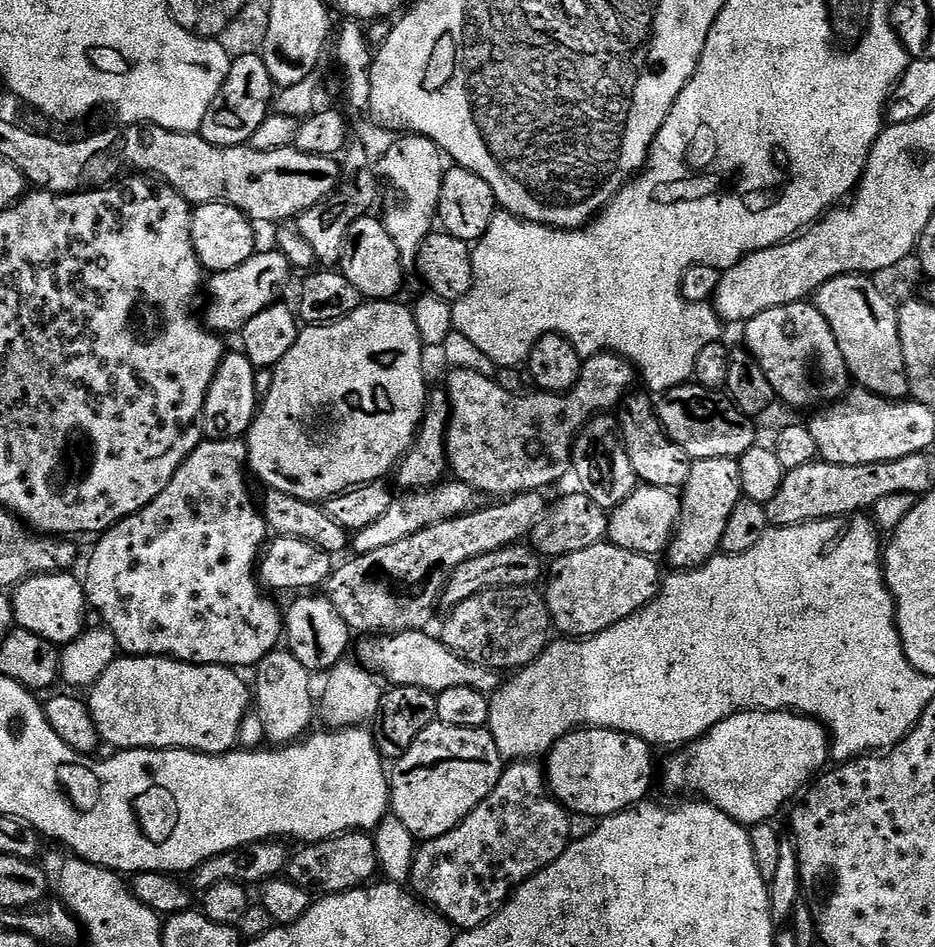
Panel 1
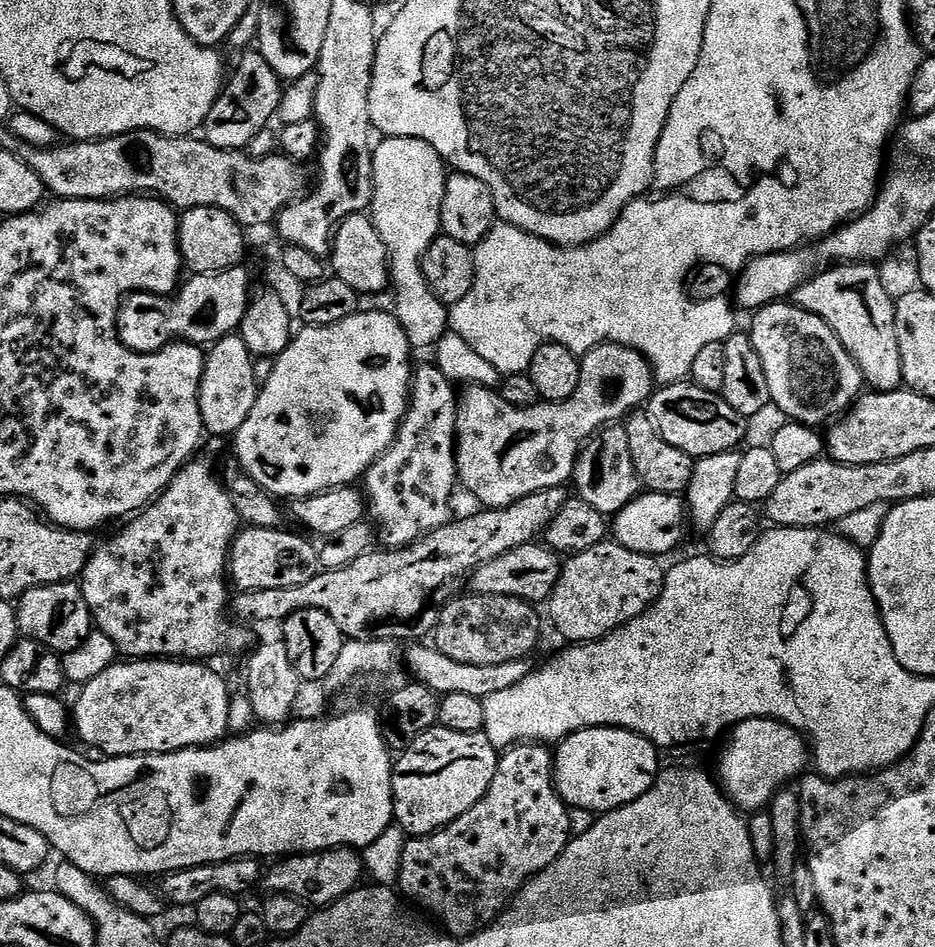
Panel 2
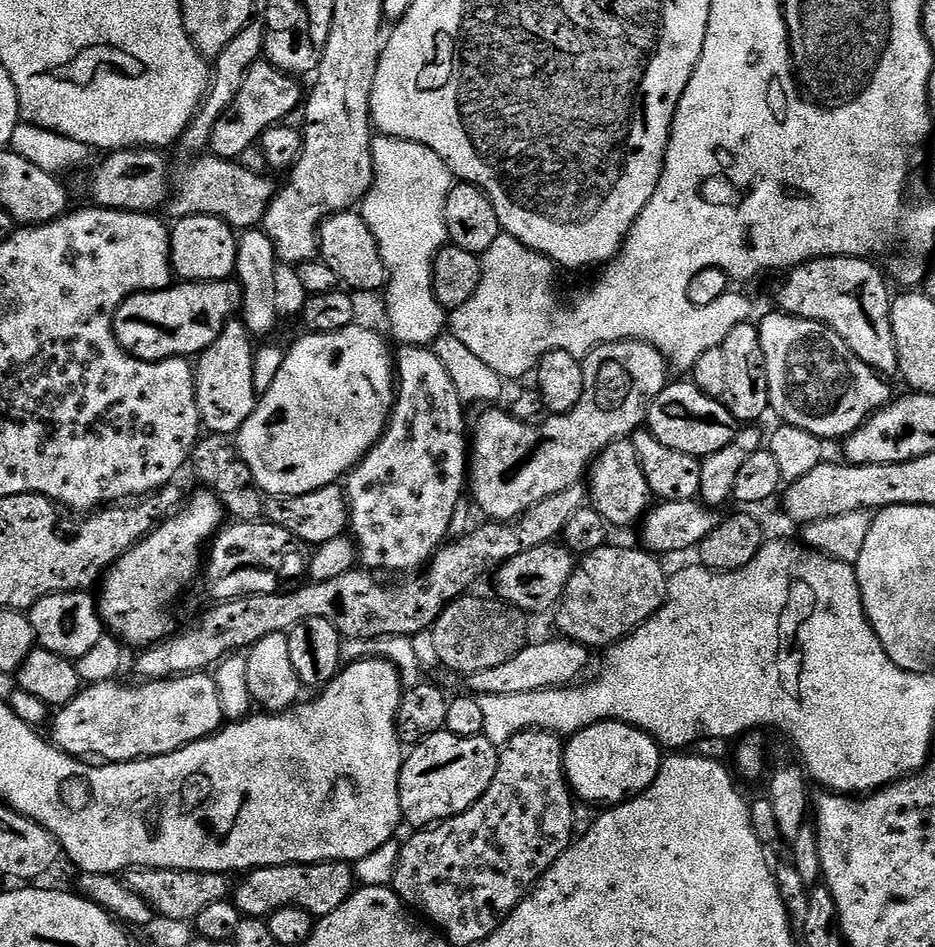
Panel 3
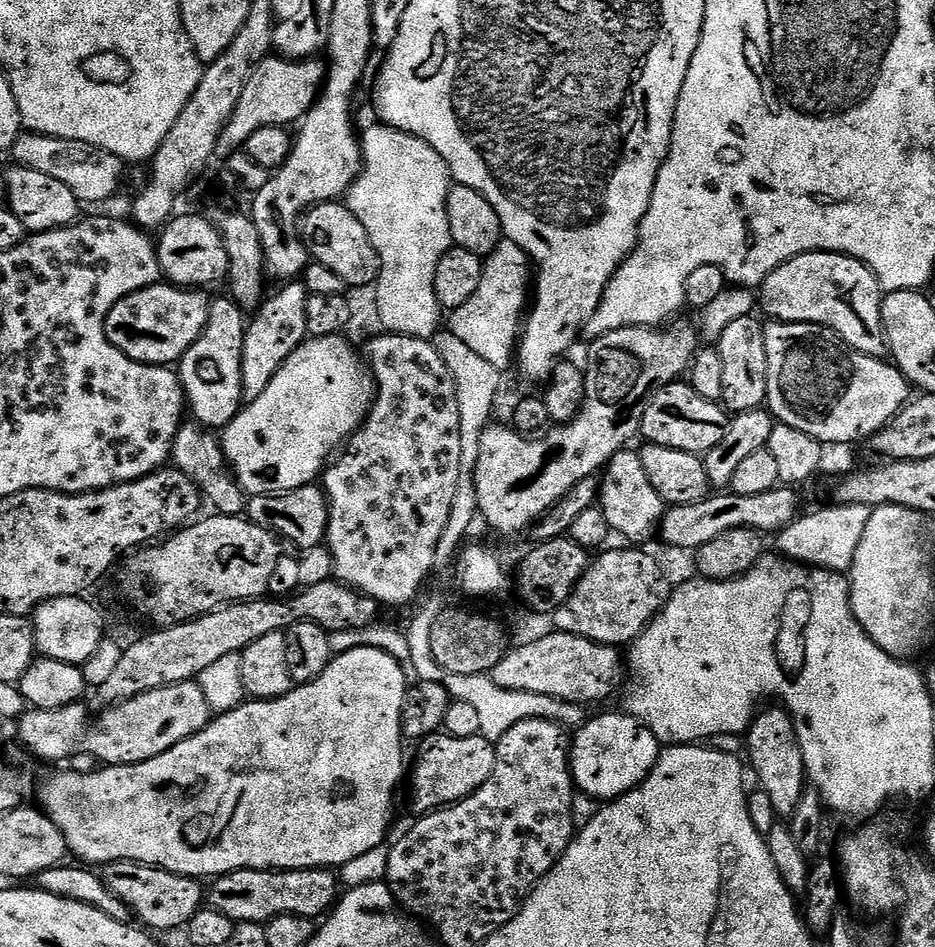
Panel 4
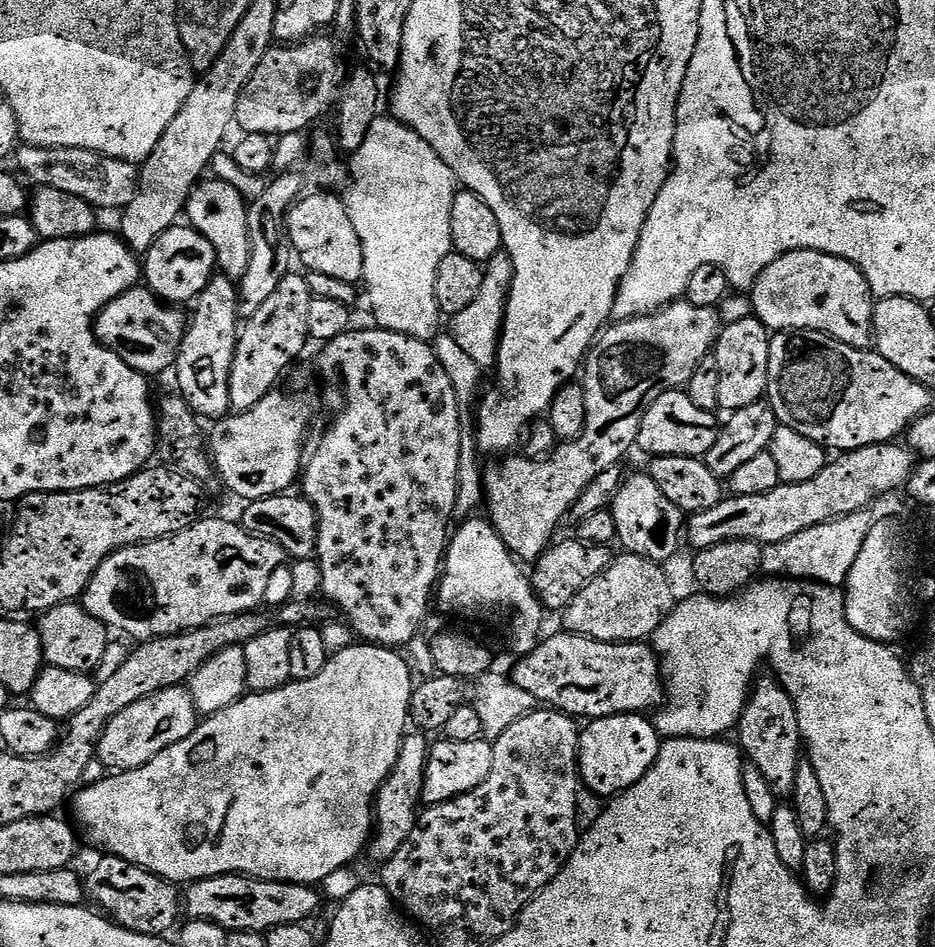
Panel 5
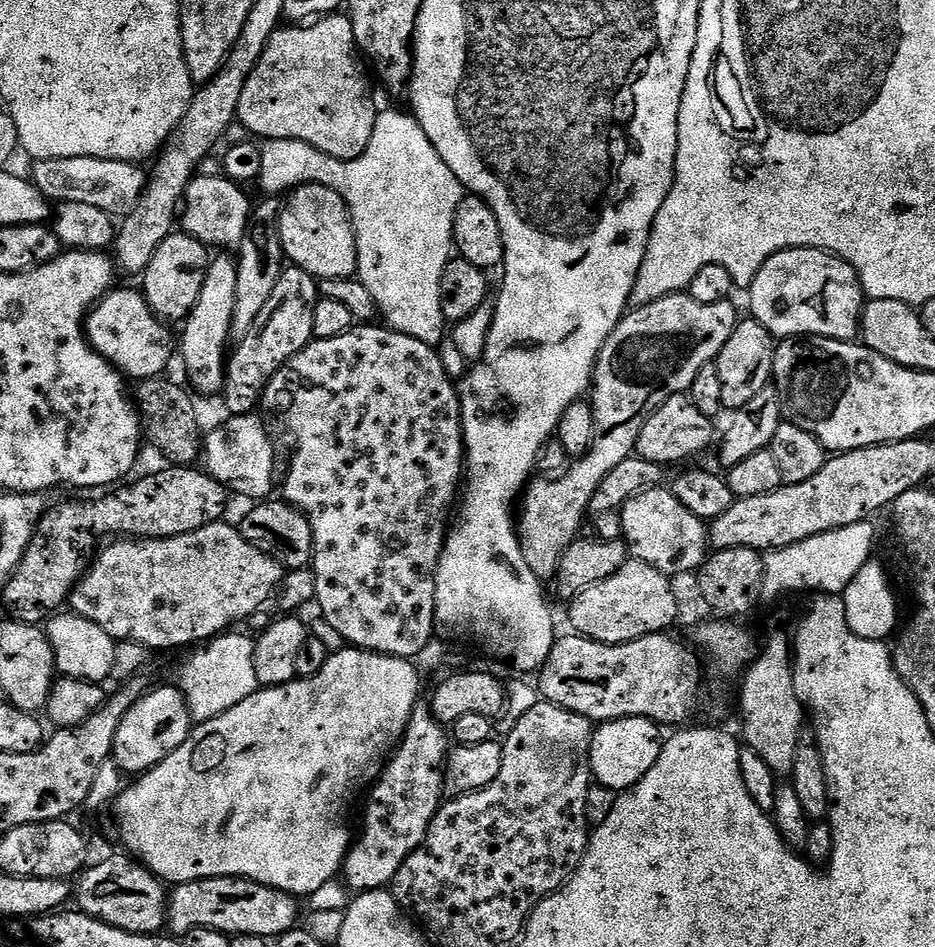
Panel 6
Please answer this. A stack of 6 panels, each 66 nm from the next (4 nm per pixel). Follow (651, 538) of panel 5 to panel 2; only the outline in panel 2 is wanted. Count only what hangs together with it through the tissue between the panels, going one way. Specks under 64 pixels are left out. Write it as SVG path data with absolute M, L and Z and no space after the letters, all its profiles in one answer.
M609 426L596 433L576 460L574 473L575 495L590 502L606 518L620 512L636 496L640 495L642 485L634 470L634 458L630 456L630 438L623 426Z

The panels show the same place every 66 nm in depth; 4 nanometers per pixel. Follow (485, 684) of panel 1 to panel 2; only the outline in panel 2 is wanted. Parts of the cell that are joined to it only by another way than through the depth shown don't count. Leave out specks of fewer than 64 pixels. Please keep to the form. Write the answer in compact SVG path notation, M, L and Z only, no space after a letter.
M416 642L407 649L406 668L419 683L426 685L441 697L470 694L473 698L484 701L490 698L490 694L498 694L502 690L518 686L518 682L528 676L530 664L528 660L515 660L502 662L498 666L470 666L466 662L454 662L454 658L446 658L446 654L442 654L431 643Z

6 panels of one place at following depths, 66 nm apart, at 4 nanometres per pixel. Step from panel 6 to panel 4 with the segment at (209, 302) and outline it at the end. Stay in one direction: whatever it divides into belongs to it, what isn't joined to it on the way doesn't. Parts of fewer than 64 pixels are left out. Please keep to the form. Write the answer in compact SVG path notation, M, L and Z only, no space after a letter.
M213 299L208 311L208 325L204 328L203 335L178 362L178 375L184 383L187 407L205 429L223 430L242 411L242 405L245 403L242 390L245 331L246 316L240 311L235 300Z

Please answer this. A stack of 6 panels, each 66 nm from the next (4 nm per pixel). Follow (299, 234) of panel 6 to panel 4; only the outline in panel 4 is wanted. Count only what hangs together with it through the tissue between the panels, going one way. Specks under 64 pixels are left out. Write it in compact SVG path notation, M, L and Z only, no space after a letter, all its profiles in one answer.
M344 202L318 204L309 208L302 217L302 235L304 245L308 248L309 257L315 263L326 266L338 278L342 278L345 285L364 288L375 285L376 277L380 274L380 259L374 250L374 242L370 234L366 234L366 226L358 222Z

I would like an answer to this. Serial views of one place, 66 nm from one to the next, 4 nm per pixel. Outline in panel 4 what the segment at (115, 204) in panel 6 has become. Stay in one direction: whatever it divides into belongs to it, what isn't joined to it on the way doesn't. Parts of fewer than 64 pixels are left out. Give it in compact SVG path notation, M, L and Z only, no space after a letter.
M37 132L21 134L14 142L10 156L23 167L39 170L50 178L58 178L58 182L66 182L85 205L106 203L119 190L126 168L125 161L106 150L73 140L40 136Z

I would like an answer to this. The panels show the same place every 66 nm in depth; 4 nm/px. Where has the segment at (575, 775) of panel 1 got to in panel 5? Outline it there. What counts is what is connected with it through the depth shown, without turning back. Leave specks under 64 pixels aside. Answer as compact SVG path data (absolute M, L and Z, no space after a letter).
M647 715L607 716L591 721L580 733L580 768L585 789L615 798L644 777L660 756L662 737Z

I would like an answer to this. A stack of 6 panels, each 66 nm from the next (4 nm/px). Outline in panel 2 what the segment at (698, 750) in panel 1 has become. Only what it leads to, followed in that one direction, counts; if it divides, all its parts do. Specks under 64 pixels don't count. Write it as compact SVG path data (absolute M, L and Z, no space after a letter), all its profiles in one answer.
M756 717L753 720L743 721L740 724L737 724L734 728L731 729L727 733L726 739L728 741L724 744L724 749L720 752L720 761L716 764L716 772L715 775L718 777L719 783L722 785L724 789L725 796L728 797L729 800L732 801L733 804L736 805L737 809L741 813L744 814L753 814L759 813L761 810L767 809L771 802L776 797L776 793L781 791L785 786L791 785L788 784L791 782L792 779L795 781L797 778L803 777L805 775L806 769L804 767L809 767L810 764L810 744L807 739L801 733L797 732L795 729L791 728L789 725L783 723L782 720L776 719L764 719L762 717Z

